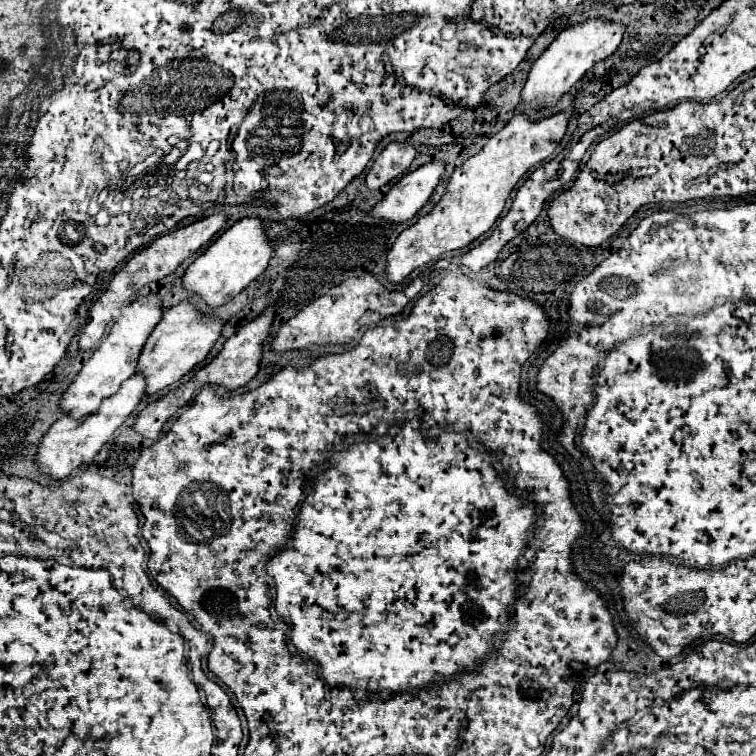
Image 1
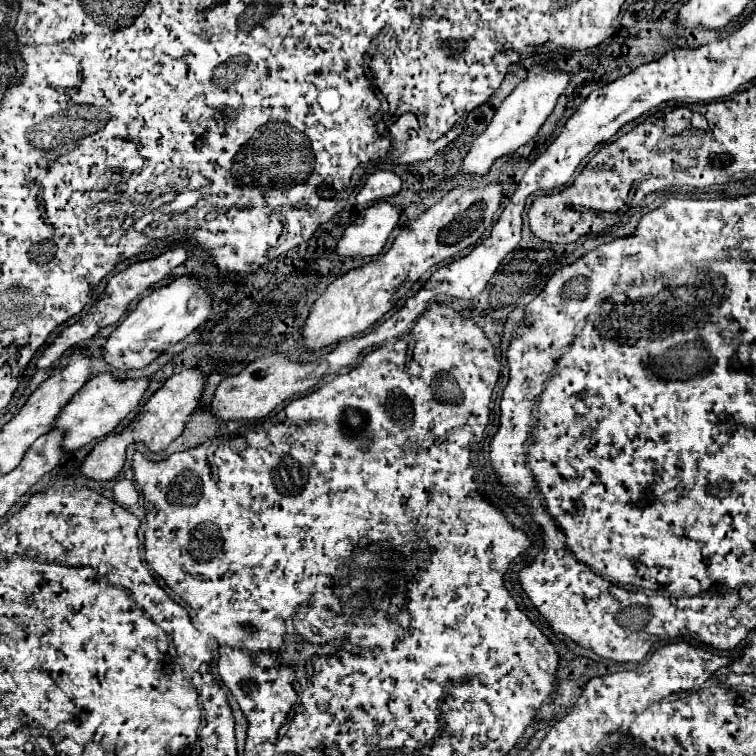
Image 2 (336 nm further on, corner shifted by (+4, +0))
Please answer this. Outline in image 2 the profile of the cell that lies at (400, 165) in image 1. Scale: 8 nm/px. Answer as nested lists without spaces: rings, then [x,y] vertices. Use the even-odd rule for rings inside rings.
[[[376,171],[366,179],[366,183],[360,189],[356,201],[360,205],[370,203],[370,201],[378,201],[378,199],[384,199],[384,197],[396,195],[400,191],[400,187],[402,187],[402,181],[400,181],[400,177],[396,173],[392,173],[392,171]]]

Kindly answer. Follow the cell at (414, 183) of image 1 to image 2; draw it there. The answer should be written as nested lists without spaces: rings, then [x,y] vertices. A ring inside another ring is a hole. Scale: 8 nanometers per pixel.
[[[378,201],[364,209],[354,223],[342,233],[336,251],[342,257],[374,257],[378,255],[394,227],[398,225],[402,207],[388,201]]]

